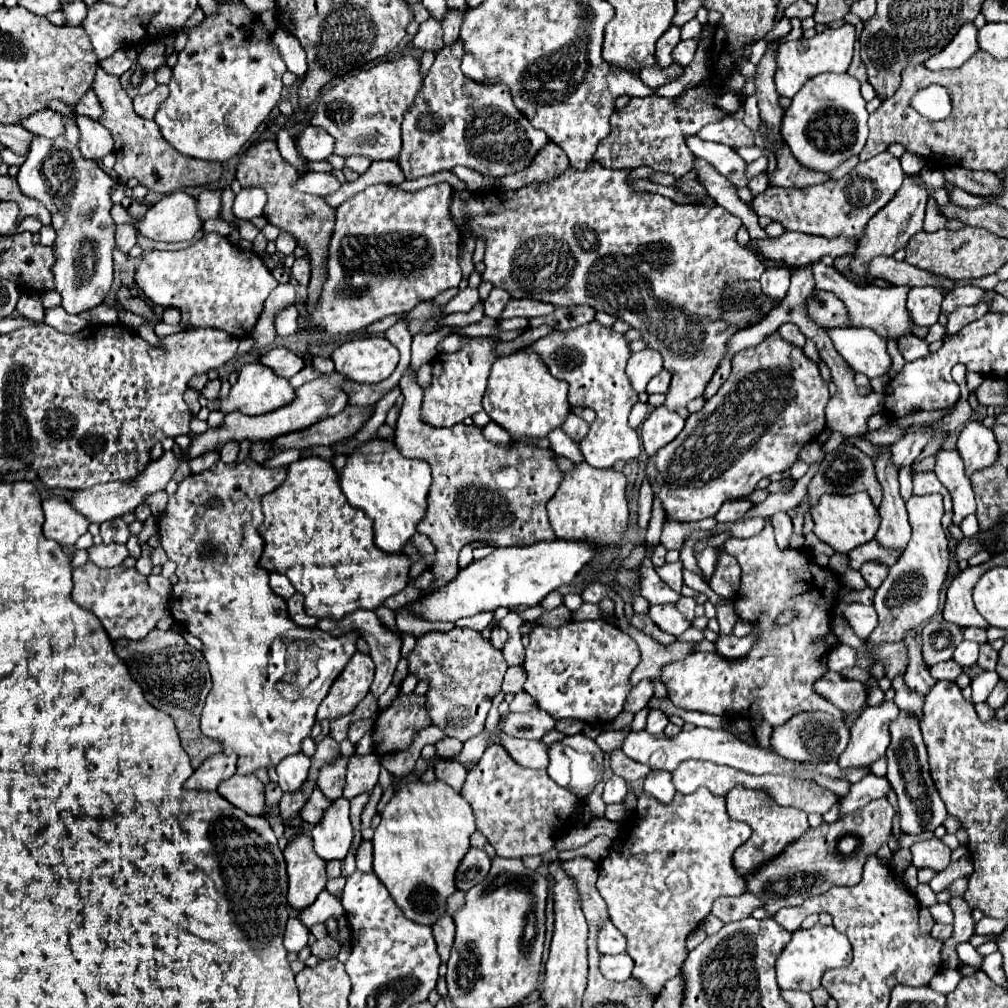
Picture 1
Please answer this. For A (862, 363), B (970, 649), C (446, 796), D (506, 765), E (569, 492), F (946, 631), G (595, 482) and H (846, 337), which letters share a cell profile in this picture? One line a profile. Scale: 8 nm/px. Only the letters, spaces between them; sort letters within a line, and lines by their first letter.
A H
B
C
D
E G
F

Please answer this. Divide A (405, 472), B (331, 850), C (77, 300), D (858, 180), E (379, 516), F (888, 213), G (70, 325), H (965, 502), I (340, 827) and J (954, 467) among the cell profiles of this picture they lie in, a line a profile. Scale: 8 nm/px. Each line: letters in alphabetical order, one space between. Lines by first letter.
A E
B I
C
D
F
G
H J

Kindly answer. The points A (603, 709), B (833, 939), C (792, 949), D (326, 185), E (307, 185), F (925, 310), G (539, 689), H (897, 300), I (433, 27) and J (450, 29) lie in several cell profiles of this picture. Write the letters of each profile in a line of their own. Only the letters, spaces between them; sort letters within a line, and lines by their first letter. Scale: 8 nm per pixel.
A G
B C
D E
F
H
I
J

